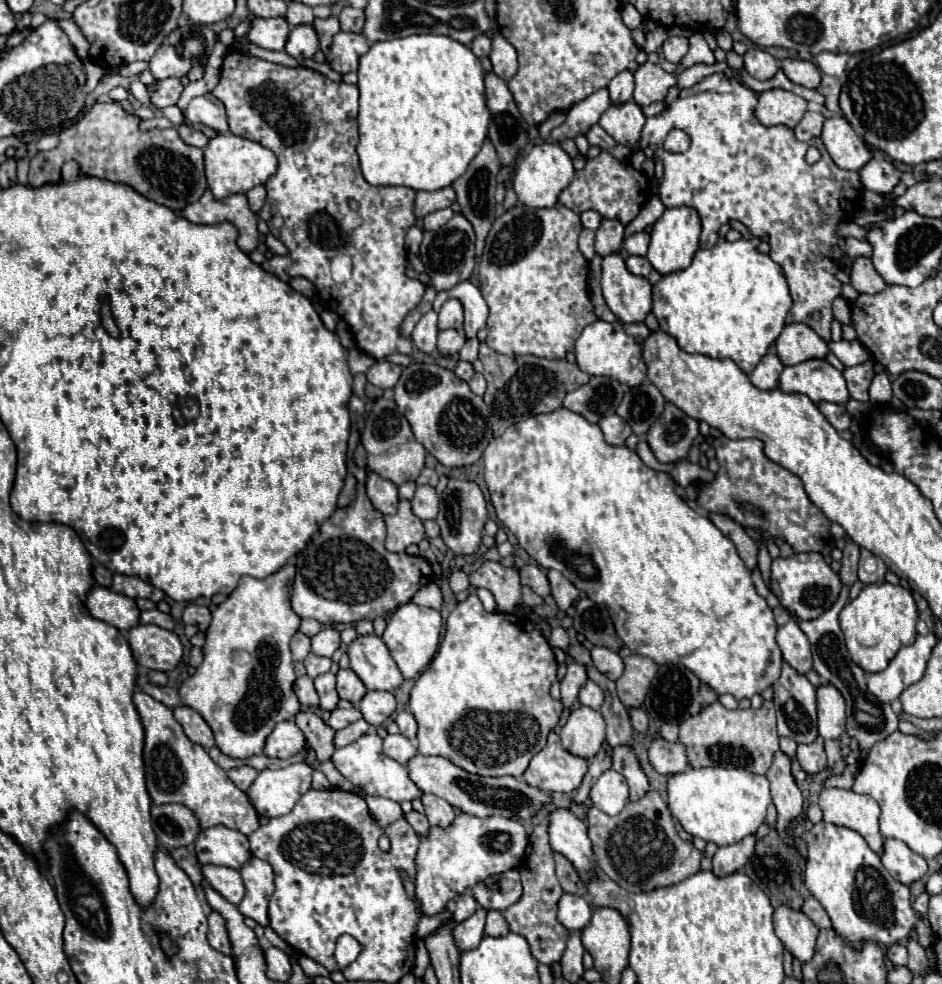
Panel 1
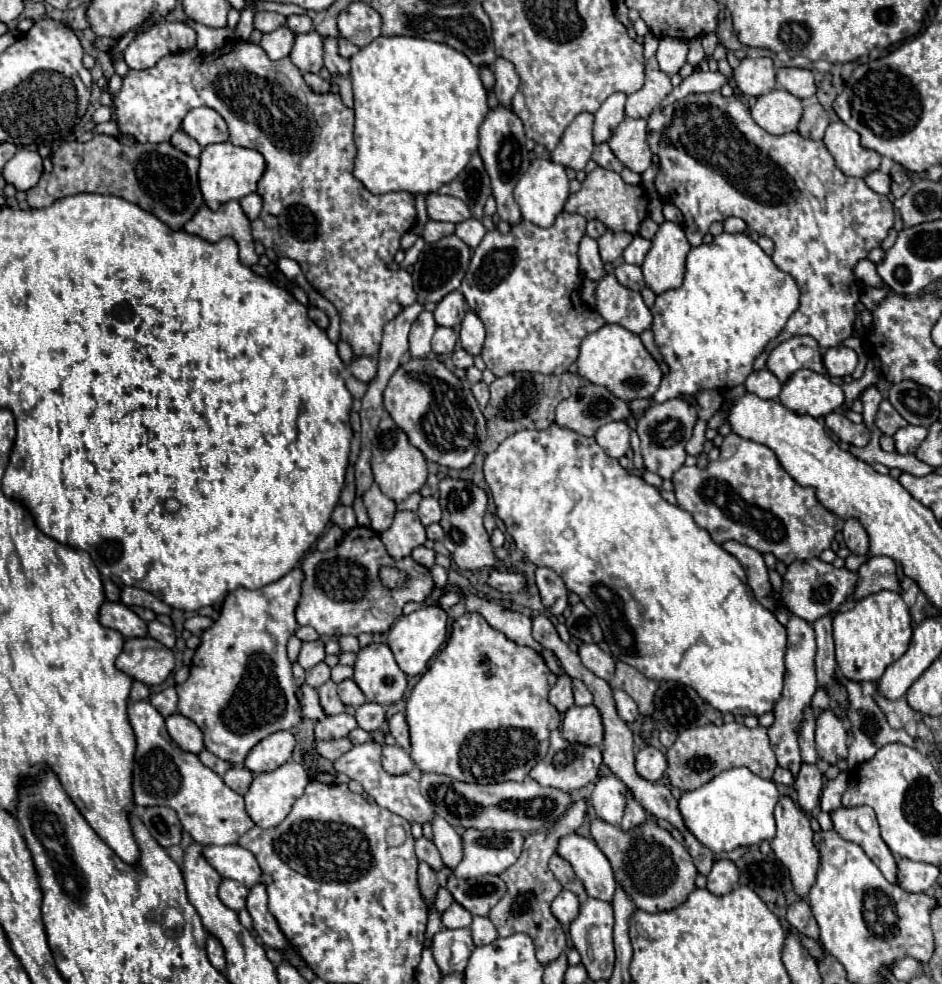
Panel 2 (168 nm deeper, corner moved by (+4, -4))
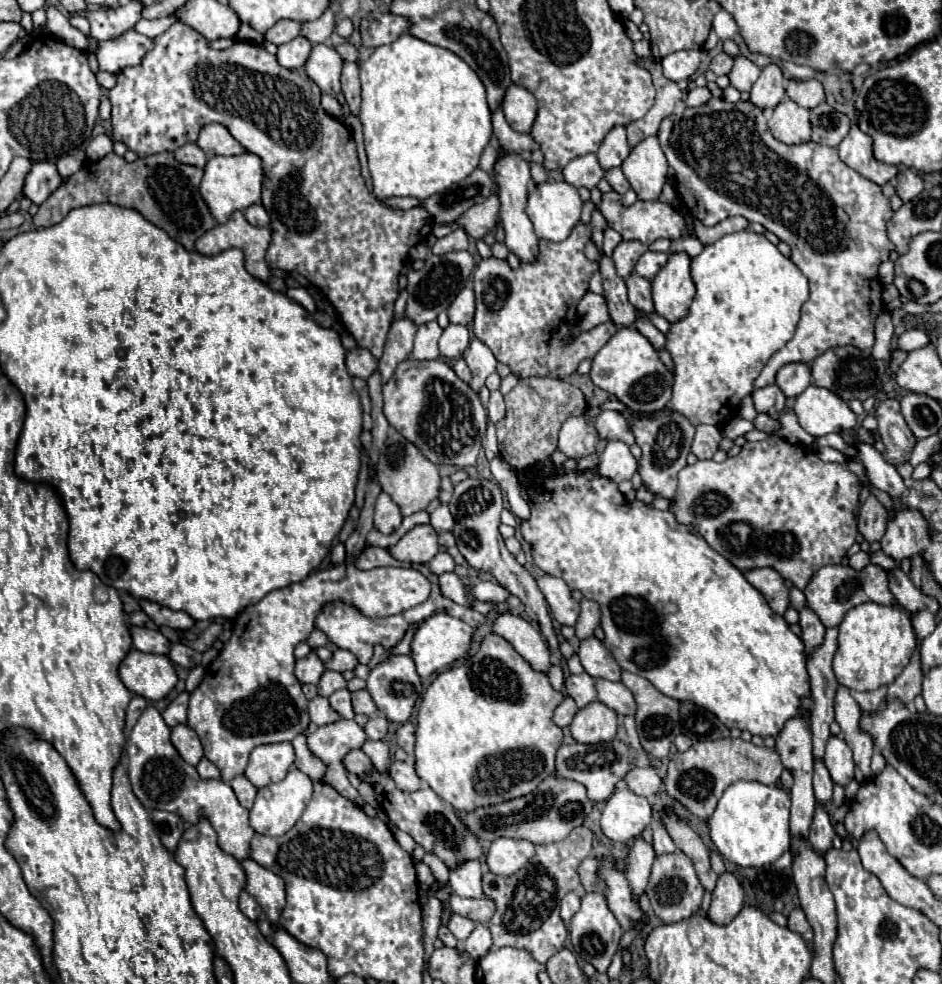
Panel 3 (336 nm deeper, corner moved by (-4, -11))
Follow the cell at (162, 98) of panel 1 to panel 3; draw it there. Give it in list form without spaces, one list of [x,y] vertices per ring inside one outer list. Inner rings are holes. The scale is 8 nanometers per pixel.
[[[173,23],[165,33],[161,33],[159,37],[153,39],[153,49],[141,59],[139,65],[135,67],[125,67],[125,71],[117,73],[117,83],[115,87],[111,87],[107,91],[107,97],[111,101],[111,123],[113,123],[113,137],[121,143],[127,145],[127,149],[135,151],[137,157],[149,157],[155,153],[163,153],[169,151],[173,153],[177,147],[185,145],[185,143],[195,143],[199,137],[199,131],[209,125],[209,123],[221,123],[229,129],[229,133],[249,151],[261,157],[263,161],[263,207],[267,209],[269,217],[271,217],[271,229],[273,229],[273,239],[271,245],[267,249],[267,263],[273,269],[283,269],[283,271],[297,271],[299,275],[303,275],[305,279],[309,279],[313,285],[317,285],[323,295],[329,299],[329,303],[337,309],[337,313],[341,315],[341,321],[345,325],[345,329],[355,337],[359,347],[365,347],[373,353],[375,359],[381,357],[383,353],[383,345],[385,345],[385,337],[391,325],[391,317],[393,317],[393,303],[399,295],[399,271],[407,261],[407,253],[413,245],[421,243],[429,233],[431,233],[431,225],[433,225],[433,217],[429,217],[425,207],[413,207],[409,211],[401,211],[401,209],[389,209],[383,207],[365,187],[365,181],[361,177],[361,169],[359,169],[359,161],[357,161],[357,149],[355,149],[355,141],[351,131],[341,125],[337,119],[333,119],[331,115],[327,115],[319,103],[319,87],[307,77],[305,69],[287,69],[281,67],[277,63],[277,57],[267,53],[263,47],[253,45],[249,41],[237,41],[233,47],[217,51],[211,49],[207,39],[203,39],[197,31],[193,31],[191,27],[183,25],[183,23]]]

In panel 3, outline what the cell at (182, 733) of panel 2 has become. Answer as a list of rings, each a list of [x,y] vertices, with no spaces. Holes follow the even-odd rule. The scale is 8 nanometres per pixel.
[[[175,725],[171,729],[171,741],[173,741],[175,749],[179,751],[179,755],[189,765],[197,765],[199,759],[203,757],[199,737],[197,737],[197,733],[193,733],[193,729],[189,729],[189,725]]]

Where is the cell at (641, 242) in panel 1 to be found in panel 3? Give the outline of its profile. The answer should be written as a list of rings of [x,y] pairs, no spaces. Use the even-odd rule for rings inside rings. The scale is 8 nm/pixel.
[[[647,251],[647,253],[643,253],[643,255],[639,257],[639,261],[637,261],[637,265],[635,265],[635,273],[651,281],[651,279],[659,273],[659,269],[667,263],[667,259],[669,259],[667,253]]]

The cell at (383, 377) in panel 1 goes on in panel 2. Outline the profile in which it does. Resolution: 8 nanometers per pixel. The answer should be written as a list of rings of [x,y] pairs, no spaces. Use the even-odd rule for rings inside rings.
[[[355,358],[349,370],[353,372],[357,380],[367,384],[377,376],[377,360],[375,358]]]

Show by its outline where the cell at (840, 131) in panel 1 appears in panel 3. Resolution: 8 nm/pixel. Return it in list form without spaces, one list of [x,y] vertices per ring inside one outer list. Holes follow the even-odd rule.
[[[857,125],[851,127],[849,135],[839,143],[837,149],[839,149],[839,157],[843,163],[847,163],[851,169],[861,173],[865,179],[881,187],[899,173],[895,165],[881,163],[873,157],[873,139],[867,133],[863,133]]]

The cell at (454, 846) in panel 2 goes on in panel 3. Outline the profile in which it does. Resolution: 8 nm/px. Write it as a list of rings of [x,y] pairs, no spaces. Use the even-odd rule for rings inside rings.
[[[469,861],[469,865],[461,865],[461,869],[453,869],[449,883],[453,893],[457,893],[459,897],[479,899],[483,895],[479,861]]]

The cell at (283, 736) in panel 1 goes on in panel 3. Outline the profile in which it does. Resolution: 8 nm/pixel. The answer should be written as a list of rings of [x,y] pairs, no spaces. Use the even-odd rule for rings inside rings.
[[[291,743],[259,745],[249,755],[245,777],[259,789],[269,783],[285,779],[293,761],[295,761],[295,751]]]

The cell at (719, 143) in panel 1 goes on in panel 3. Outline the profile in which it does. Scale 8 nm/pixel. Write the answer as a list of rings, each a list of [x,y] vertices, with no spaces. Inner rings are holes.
[[[709,99],[701,107],[685,107],[661,123],[657,139],[669,165],[675,169],[683,203],[705,227],[713,227],[731,215],[743,215],[751,223],[757,221],[791,247],[791,261],[809,279],[811,297],[801,307],[801,319],[793,339],[765,363],[753,389],[773,385],[777,371],[787,363],[811,363],[827,349],[841,345],[857,345],[859,349],[869,349],[873,345],[875,319],[885,309],[877,271],[895,249],[885,233],[885,225],[889,217],[893,217],[893,211],[879,185],[847,167],[839,159],[835,147],[817,143],[785,145],[777,141],[769,133],[763,109],[755,107],[751,101],[727,103],[725,99]]]

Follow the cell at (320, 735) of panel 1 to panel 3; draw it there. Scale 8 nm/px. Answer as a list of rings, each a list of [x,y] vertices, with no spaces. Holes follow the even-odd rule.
[[[353,749],[353,751],[347,753],[345,767],[347,767],[349,773],[355,773],[355,775],[363,775],[363,773],[367,773],[367,771],[373,769],[371,759],[361,749]]]

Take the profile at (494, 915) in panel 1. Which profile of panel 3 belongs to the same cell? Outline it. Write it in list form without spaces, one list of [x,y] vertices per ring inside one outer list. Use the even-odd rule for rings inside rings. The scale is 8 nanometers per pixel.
[[[477,925],[473,929],[473,933],[467,937],[465,941],[465,951],[475,959],[479,961],[491,947],[491,933],[485,925]]]

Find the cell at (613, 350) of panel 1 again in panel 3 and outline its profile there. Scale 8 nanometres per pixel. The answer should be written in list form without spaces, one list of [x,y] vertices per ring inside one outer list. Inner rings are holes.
[[[619,329],[611,341],[593,357],[591,381],[635,411],[657,411],[671,401],[673,375],[661,363],[659,353],[637,329]]]

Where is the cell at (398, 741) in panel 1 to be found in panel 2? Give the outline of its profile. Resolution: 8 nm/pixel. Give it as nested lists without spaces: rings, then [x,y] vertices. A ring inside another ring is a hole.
[[[383,746],[383,768],[389,774],[409,774],[415,770],[411,756],[401,746]]]

